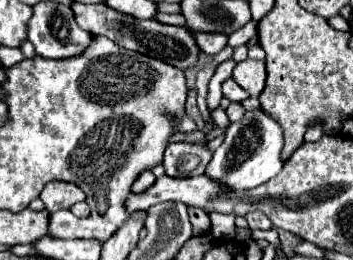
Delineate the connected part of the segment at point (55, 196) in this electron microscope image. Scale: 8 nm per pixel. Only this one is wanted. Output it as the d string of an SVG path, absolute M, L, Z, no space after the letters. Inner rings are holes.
M49 182L41 192L41 200L49 212L57 212L85 200L85 192L71 182Z

